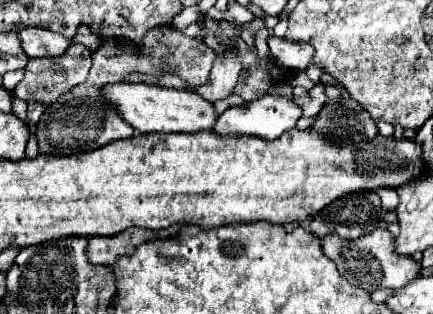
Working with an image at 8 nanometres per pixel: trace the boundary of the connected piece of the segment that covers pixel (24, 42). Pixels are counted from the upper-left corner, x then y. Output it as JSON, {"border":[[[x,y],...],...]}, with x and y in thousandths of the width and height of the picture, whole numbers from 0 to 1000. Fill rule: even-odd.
{"border":[[[53,86],[39,99],[53,162],[67,182],[99,182],[99,175],[136,175],[150,169],[159,150],[159,124],[136,105],[118,105],[113,92],[90,86]]]}

